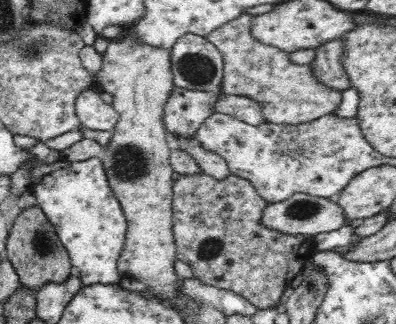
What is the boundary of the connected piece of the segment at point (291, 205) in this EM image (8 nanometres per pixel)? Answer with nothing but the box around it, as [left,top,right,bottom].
[259,194,345,237]

